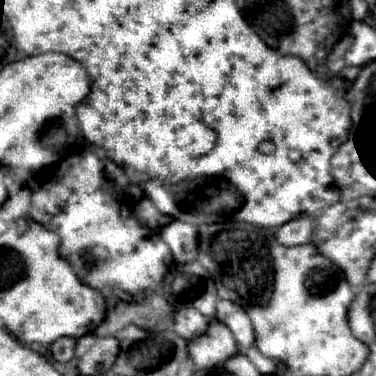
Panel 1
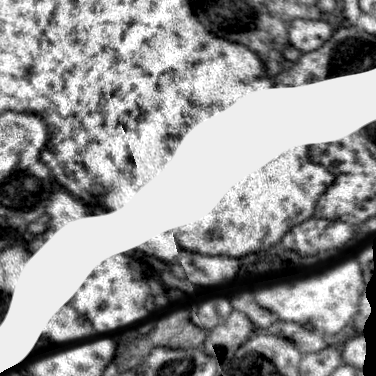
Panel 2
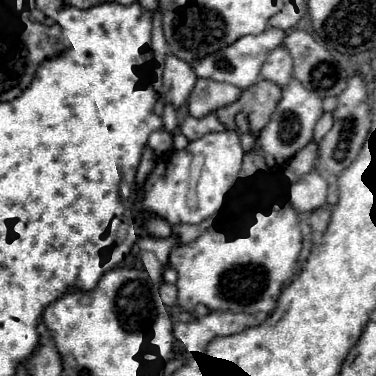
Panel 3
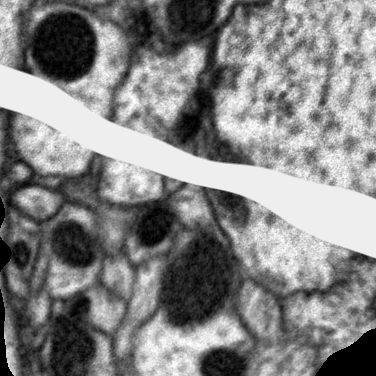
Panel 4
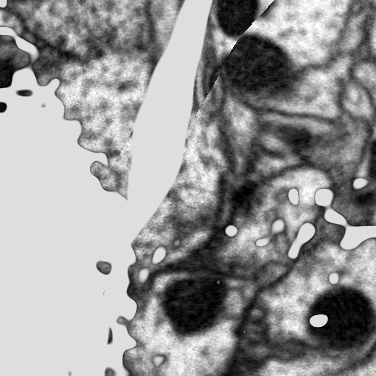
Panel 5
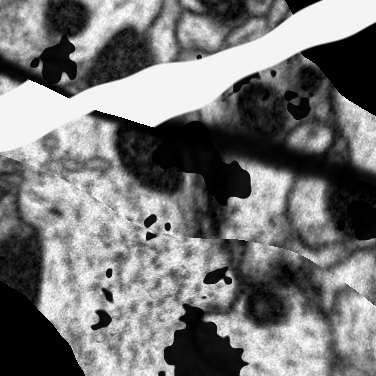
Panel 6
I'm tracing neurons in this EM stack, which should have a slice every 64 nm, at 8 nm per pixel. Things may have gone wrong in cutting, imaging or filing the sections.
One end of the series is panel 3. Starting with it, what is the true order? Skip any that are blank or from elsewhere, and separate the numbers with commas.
3, 5, 2, 4, 6, 1

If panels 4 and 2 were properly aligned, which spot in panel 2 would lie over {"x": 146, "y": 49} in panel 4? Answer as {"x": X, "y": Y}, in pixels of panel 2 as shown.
{"x": 31, "y": 239}

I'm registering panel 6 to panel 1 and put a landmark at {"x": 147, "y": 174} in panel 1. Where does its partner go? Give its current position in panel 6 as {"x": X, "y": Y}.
{"x": 184, "y": 217}

